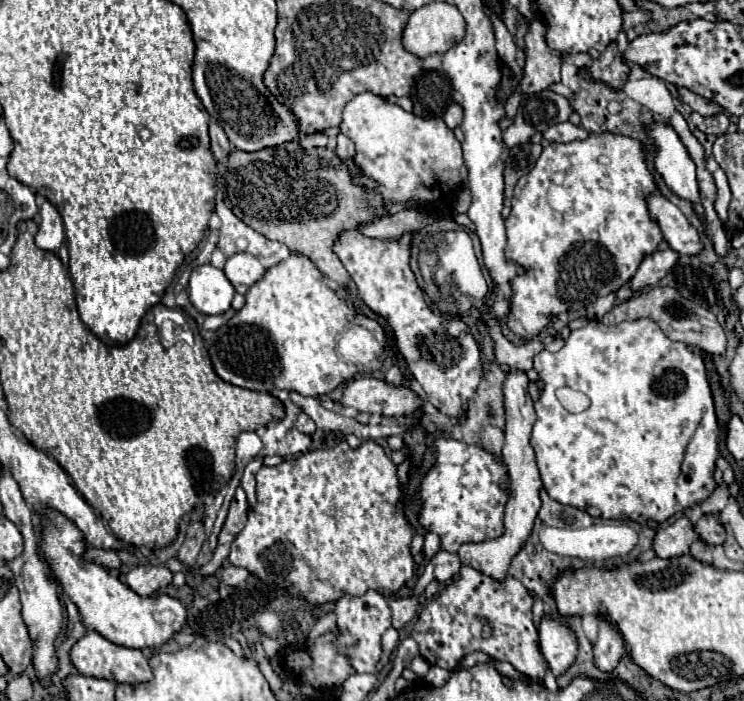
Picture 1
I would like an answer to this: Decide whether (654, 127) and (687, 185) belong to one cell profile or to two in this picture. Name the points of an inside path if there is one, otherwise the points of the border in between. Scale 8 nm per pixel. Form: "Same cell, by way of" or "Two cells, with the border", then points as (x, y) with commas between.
Same cell, by way of (676, 156)

